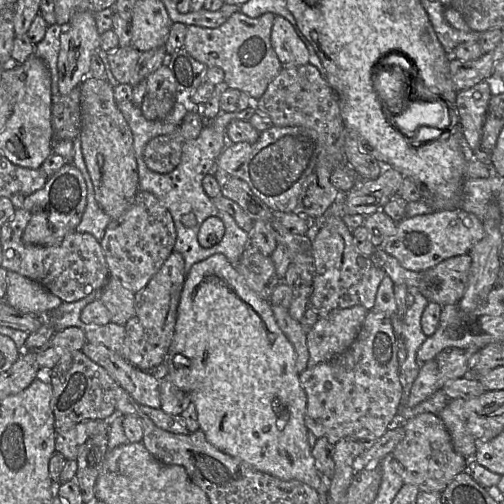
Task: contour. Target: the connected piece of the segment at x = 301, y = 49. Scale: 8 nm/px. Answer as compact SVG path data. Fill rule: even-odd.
M276 15L271 32L271 44L283 67L310 64L309 52L291 23Z

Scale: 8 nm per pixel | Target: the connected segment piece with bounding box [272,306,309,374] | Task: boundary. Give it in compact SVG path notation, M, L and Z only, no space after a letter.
M272 306L276 322L296 352L296 370L302 373L307 369L309 350L307 345L307 330L300 321L293 319L288 309Z

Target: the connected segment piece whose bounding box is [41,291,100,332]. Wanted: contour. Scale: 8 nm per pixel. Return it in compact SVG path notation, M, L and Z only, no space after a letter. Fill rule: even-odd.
M94 291L87 297L78 301L67 303L63 302L59 307L41 317L53 326L56 332L68 327L79 327L85 332L85 323L81 320L81 312L89 303L100 298L100 291Z

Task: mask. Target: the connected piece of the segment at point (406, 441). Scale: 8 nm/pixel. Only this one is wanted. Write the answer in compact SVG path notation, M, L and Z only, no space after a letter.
M422 413L400 423L404 428L405 436L391 452L393 469L404 483L413 484L420 491L442 493L456 475L466 470L469 461L454 450L451 436L437 415Z

